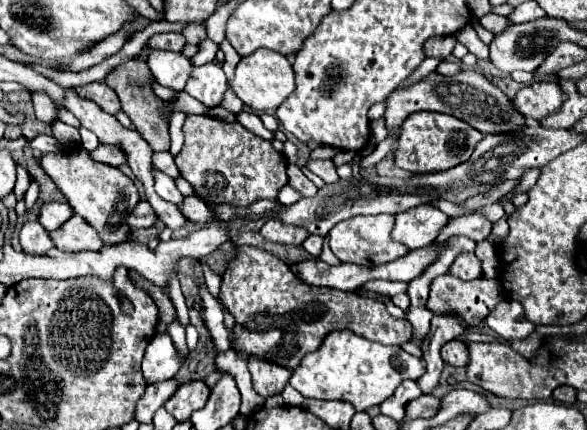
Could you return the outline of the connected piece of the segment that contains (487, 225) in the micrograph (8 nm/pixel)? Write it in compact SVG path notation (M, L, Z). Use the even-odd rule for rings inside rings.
M472 213L459 217L448 223L436 238L437 243L443 243L453 235L465 235L475 241L483 241L487 239L487 235L491 233L491 221L481 215L481 213Z

